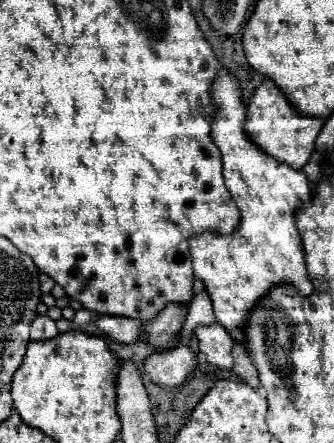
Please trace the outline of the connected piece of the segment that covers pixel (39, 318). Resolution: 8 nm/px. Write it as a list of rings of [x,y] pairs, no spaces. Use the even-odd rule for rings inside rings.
[[[37,314],[31,324],[31,340],[49,340],[55,334],[59,334],[55,322],[47,314]]]

